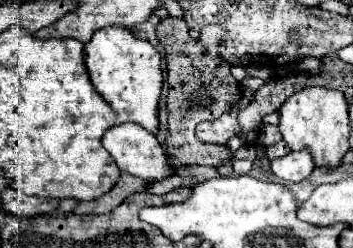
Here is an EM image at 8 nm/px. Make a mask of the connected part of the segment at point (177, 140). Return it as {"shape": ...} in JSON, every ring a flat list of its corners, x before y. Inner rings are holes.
{"shape":[[168,17,160,21,156,33,168,61,168,161,174,169,178,169,192,163,220,165,232,159,232,153,224,145,202,143,194,133,198,123,218,119,242,97,238,81,234,81,234,77,230,75,230,65,220,59,216,47,206,47,206,33,202,33,202,37,194,41,188,35,184,19,180,17],[206,75,214,79,212,87,206,87]]}

